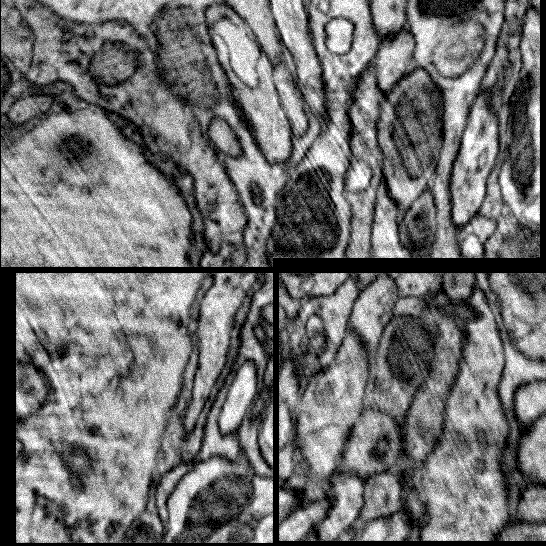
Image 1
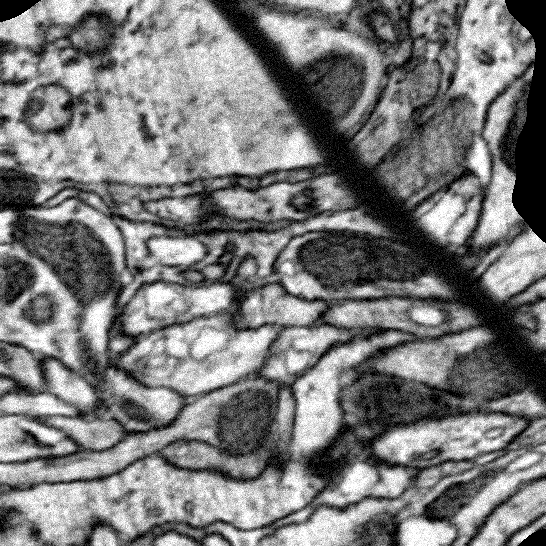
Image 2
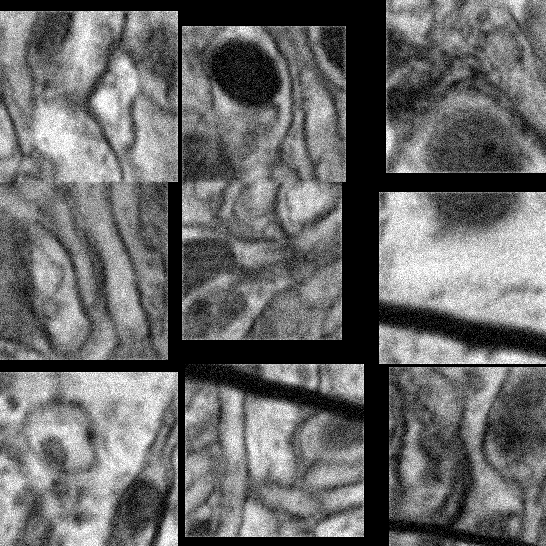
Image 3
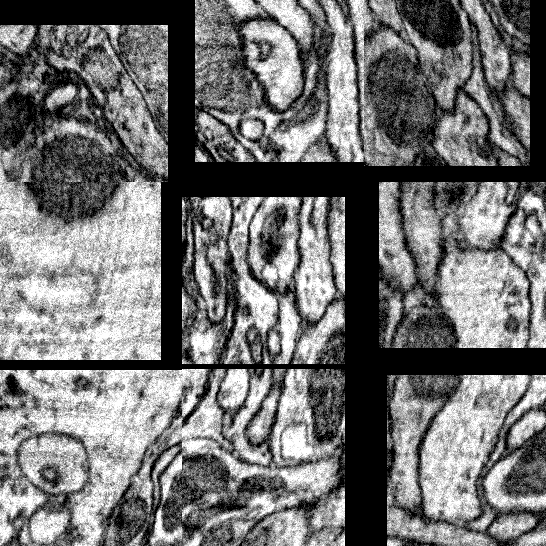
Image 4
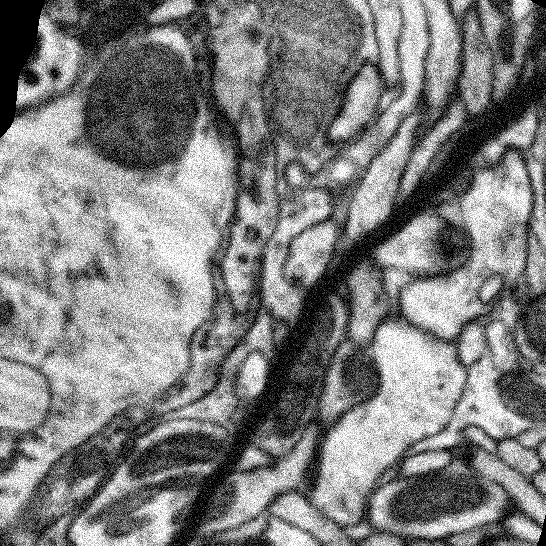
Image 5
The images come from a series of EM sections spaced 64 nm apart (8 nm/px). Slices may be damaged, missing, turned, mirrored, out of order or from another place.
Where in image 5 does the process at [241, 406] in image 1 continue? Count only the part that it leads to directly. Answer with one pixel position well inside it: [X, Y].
[252, 383]

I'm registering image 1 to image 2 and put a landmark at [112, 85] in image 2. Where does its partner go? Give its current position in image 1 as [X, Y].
[79, 386]

